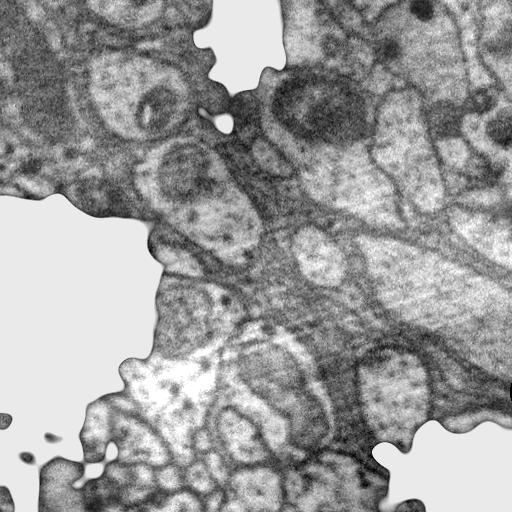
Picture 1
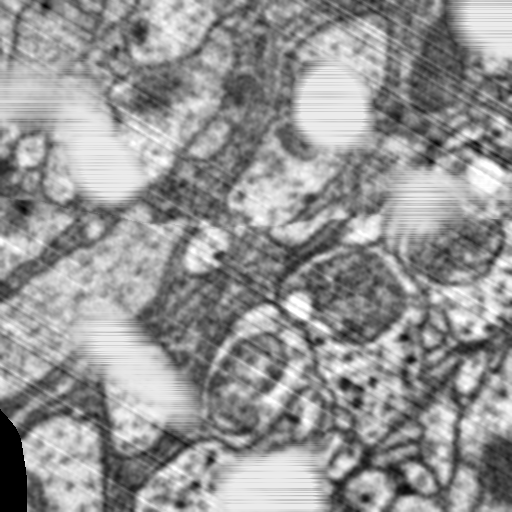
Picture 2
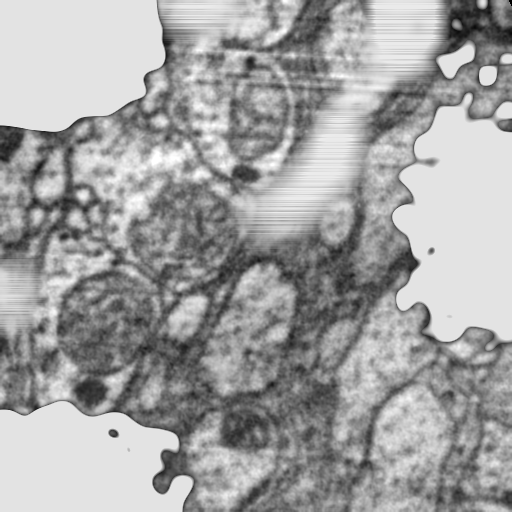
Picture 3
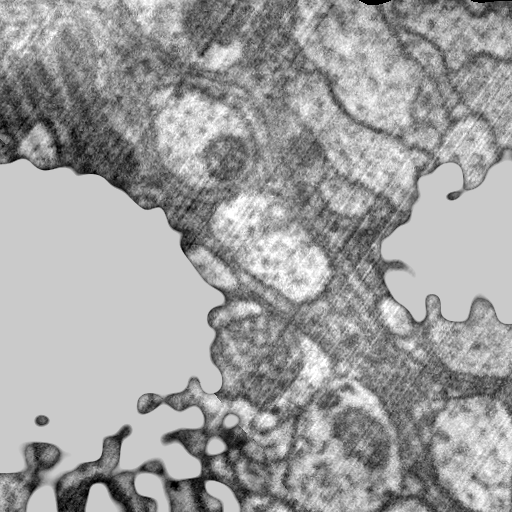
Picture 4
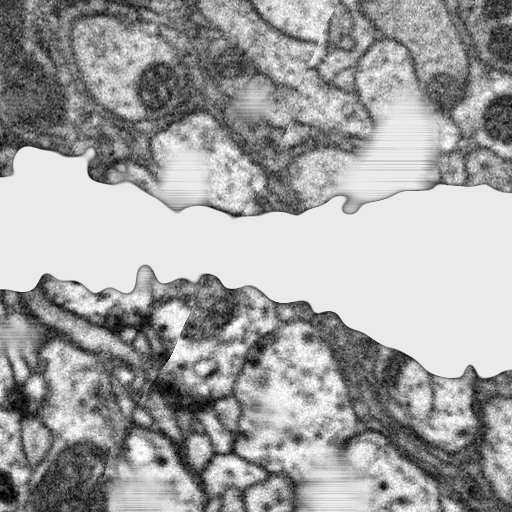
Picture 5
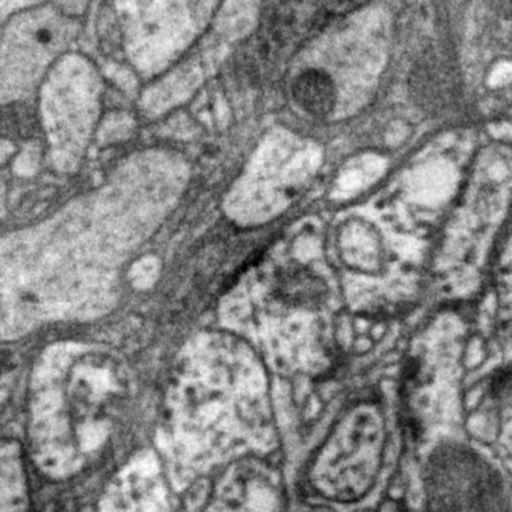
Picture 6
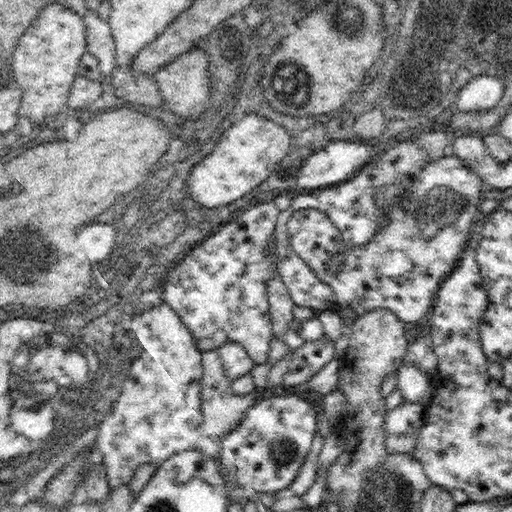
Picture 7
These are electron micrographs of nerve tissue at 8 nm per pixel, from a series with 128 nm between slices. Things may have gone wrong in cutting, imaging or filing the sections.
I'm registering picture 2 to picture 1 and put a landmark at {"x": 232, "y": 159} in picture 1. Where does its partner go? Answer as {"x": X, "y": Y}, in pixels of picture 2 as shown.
{"x": 250, "y": 138}

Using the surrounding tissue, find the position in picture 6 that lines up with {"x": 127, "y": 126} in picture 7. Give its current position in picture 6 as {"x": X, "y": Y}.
{"x": 159, "y": 158}

